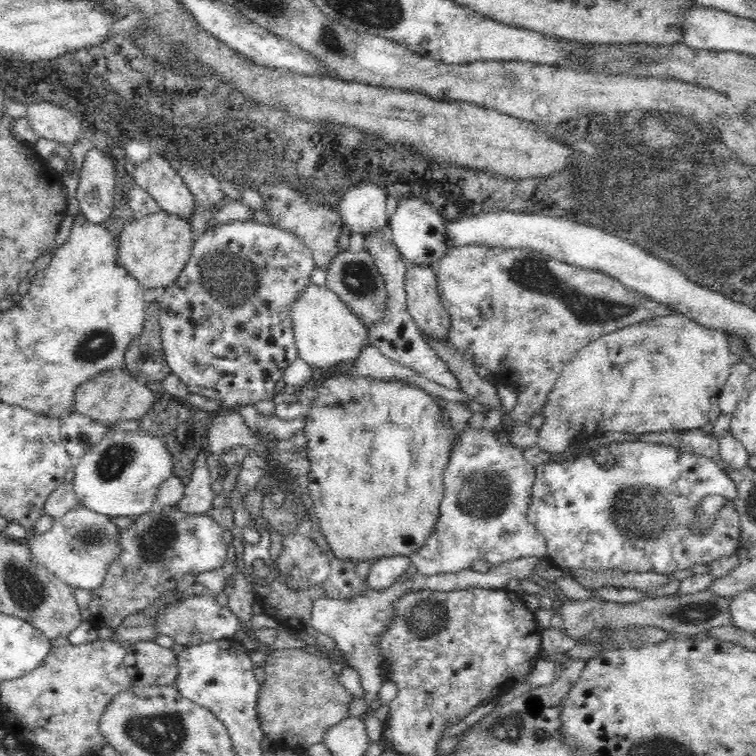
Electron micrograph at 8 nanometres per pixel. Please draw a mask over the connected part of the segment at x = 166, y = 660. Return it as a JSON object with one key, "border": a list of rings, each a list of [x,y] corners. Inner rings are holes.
{"border":[[[138,641],[125,647],[124,663],[131,678],[131,684],[137,687],[172,686],[177,673],[177,656],[169,648],[163,648],[154,641]]]}

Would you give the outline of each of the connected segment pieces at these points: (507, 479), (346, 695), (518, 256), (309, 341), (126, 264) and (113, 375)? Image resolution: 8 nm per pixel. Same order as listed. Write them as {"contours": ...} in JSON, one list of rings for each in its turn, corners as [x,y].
{"contours":[[[[471,425],[457,432],[452,441],[448,464],[443,472],[444,494],[438,518],[422,546],[408,556],[417,572],[432,576],[470,569],[476,562],[500,565],[532,555],[545,557],[544,537],[530,523],[527,515],[532,505],[536,467],[524,458],[522,448],[517,448],[510,440],[500,439],[496,430]]],[[[281,648],[271,651],[265,659],[264,677],[259,684],[256,711],[260,729],[275,750],[290,749],[303,753],[314,744],[322,742],[326,730],[348,718],[348,704],[352,694],[334,677],[329,662],[321,656],[295,648]]],[[[467,245],[448,250],[435,267],[440,299],[450,317],[447,339],[476,367],[486,367],[494,375],[510,376],[510,382],[517,386],[517,403],[501,418],[500,427],[504,431],[527,424],[534,414],[543,410],[564,366],[586,342],[643,320],[678,314],[678,308],[655,302],[606,273],[565,264],[532,249]]],[[[308,284],[294,304],[289,306],[289,317],[292,325],[294,346],[298,358],[306,362],[316,372],[342,368],[355,361],[359,350],[367,340],[365,324],[354,316],[353,312],[343,304],[343,301],[323,286]]],[[[156,211],[142,216],[142,218],[135,218],[133,222],[124,226],[124,230],[118,238],[118,257],[122,267],[132,277],[136,278],[145,290],[148,290],[148,288],[165,288],[173,283],[173,280],[182,272],[182,268],[186,266],[196,238],[197,235],[193,233],[191,220],[188,217],[172,215],[165,211]]],[[[124,368],[105,371],[90,380],[81,382],[73,394],[71,412],[91,418],[100,424],[112,424],[117,420],[139,420],[150,410],[154,398],[145,384],[136,381]]]]}

